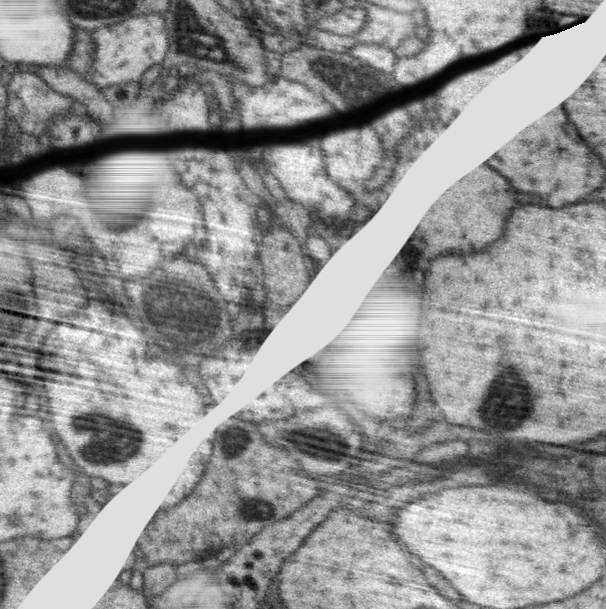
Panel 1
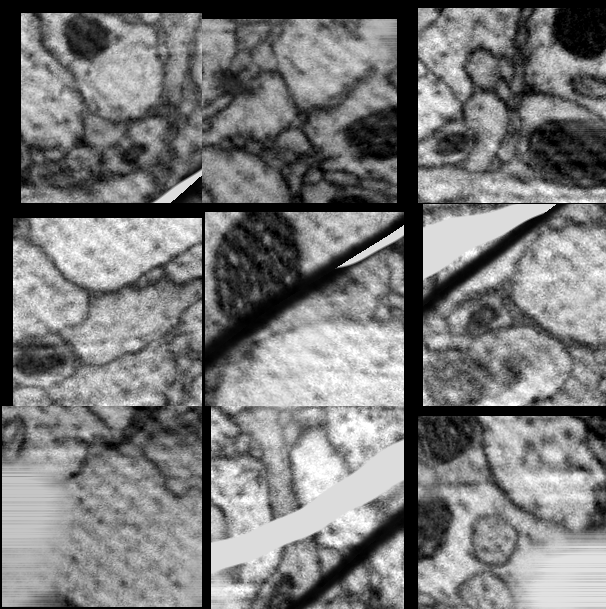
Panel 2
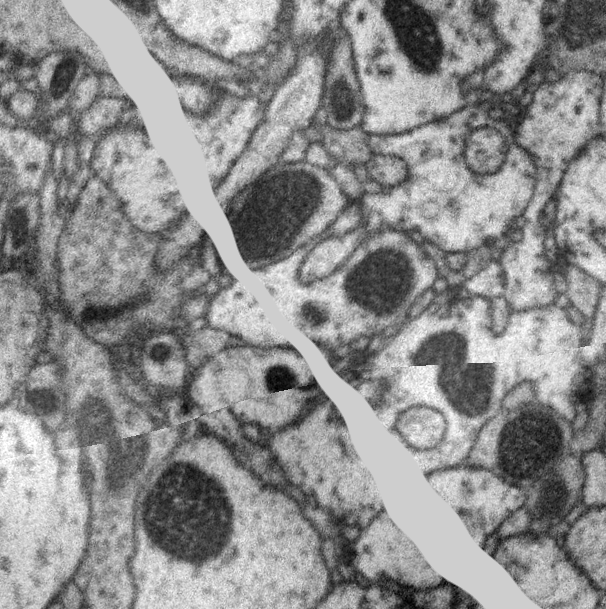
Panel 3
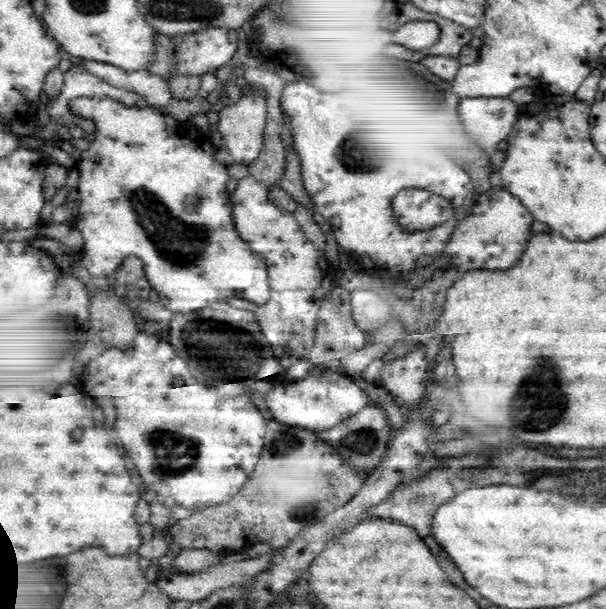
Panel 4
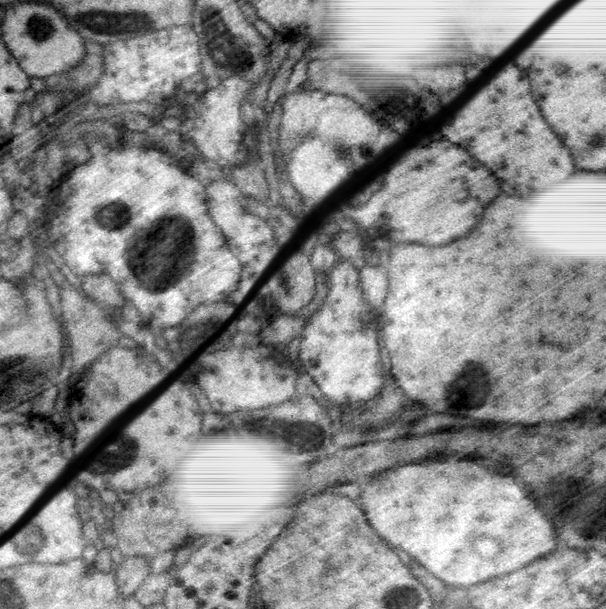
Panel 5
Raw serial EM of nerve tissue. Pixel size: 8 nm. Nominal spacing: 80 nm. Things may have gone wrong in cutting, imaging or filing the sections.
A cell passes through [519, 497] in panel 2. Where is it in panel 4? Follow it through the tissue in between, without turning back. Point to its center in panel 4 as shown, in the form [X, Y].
[487, 121]

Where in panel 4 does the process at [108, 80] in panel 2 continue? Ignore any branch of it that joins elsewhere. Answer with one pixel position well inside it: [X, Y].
[371, 313]

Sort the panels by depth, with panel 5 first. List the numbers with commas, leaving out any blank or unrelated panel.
5, 1, 4, 3, 2

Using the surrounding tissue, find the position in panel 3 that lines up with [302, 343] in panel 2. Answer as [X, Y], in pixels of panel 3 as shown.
[77, 520]

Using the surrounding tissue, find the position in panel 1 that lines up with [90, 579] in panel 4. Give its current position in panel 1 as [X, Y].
[29, 560]

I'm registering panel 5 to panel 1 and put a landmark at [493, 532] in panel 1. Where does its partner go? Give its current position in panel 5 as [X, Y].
[463, 507]

